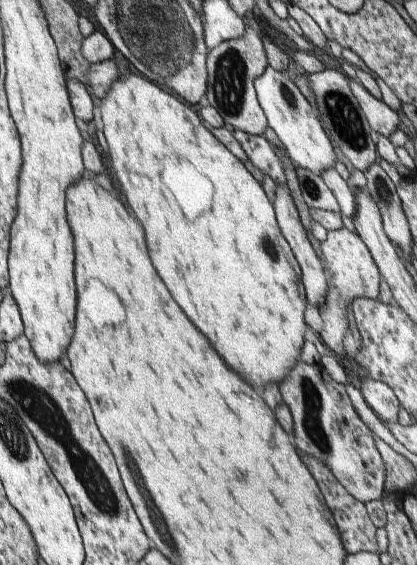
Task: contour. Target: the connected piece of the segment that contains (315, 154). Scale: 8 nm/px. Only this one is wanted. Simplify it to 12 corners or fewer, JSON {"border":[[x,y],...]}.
{"border":[[280,70],[254,80],[296,166],[321,174],[336,152],[314,106]]}

